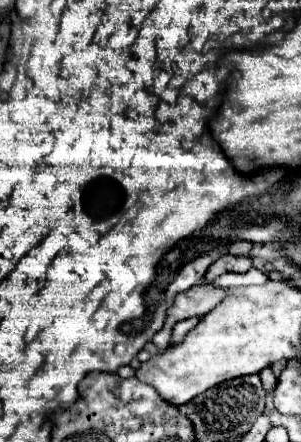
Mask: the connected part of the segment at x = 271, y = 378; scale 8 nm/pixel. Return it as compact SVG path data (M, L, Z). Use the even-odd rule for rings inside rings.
M267 368L267 370L261 374L261 382L263 382L265 392L267 392L269 396L273 396L273 394L275 394L275 384L277 384L277 378L275 378L275 374L273 374L273 370L271 370L271 368Z

